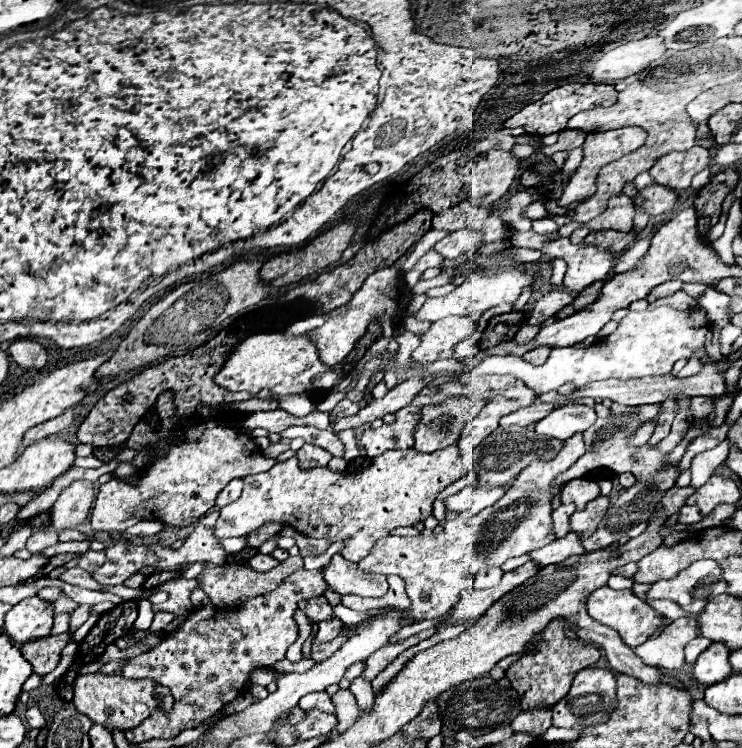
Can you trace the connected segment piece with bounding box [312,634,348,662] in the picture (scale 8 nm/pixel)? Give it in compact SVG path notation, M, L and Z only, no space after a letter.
M338 634L334 640L330 640L330 642L318 642L316 638L312 640L312 660L316 660L316 662L320 662L320 660L324 660L324 658L328 658L328 656L332 656L338 648L342 648L342 644L346 644L346 640L348 640L348 636L346 634Z

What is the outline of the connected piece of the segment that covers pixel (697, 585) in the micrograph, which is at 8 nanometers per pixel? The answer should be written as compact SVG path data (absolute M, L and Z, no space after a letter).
M696 560L676 578L656 582L646 596L650 600L674 600L684 612L698 614L706 606L706 602L724 592L726 580L722 578L720 566L714 560Z

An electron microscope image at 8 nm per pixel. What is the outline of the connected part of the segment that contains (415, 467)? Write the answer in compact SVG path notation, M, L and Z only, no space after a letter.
M458 444L442 448L432 454L420 454L414 448L408 450L388 450L382 456L372 460L372 466L356 472L356 474L346 474L346 472L332 472L328 468L310 468L302 470L298 466L298 458L292 456L290 460L276 462L268 472L260 472L254 476L244 478L244 490L240 498L232 504L226 504L220 508L220 518L216 522L214 534L218 538L230 538L230 536L246 536L252 530L260 528L266 522L282 522L298 532L310 536L310 538L330 538L332 542L336 540L346 540L346 546L340 550L340 554L346 560L358 562L362 560L370 548L384 536L388 536L390 530L398 526L414 526L418 520L424 520L432 514L432 504L436 496L450 486L452 482L460 480L462 476L468 474L472 468L472 462L460 454Z

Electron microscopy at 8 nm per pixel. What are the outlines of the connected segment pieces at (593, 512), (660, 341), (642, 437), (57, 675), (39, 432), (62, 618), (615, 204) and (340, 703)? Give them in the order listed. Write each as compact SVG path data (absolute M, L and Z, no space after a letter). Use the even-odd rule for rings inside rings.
M598 496L594 502L590 502L584 510L574 512L570 516L570 530L578 532L582 536L582 540L586 540L598 526L598 522L602 520L602 516L608 510L608 498L606 496Z
M660 306L656 310L646 310L640 312L640 326L638 326L638 312L628 312L618 330L612 332L610 336L606 336L604 340L588 346L588 348L554 348L546 360L546 364L542 366L534 366L530 362L526 362L522 356L494 356L494 370L486 370L486 372L494 372L494 374L512 374L516 378L520 378L522 382L526 382L526 386L530 386L536 394L542 392L550 392L550 390L558 390L564 384L574 384L576 388L582 388L590 382L596 380L604 380L604 378L618 378L618 380L630 380L630 378L640 378L640 376L654 376L654 374L668 374L674 366L676 360L680 358L690 358L690 356L698 356L704 362L710 362L710 358L704 352L704 336L710 328L710 322L704 314L704 310L700 308L690 308L690 310L674 310L670 306Z
M646 422L642 428L638 428L638 430L634 432L630 444L632 444L632 446L642 446L642 444L646 444L646 442L650 440L652 432L654 432L654 426L656 426L654 422Z
M69 642L61 652L61 659L56 669L50 674L45 675L41 682L44 685L52 685L56 679L61 679L63 675L68 671L70 666L74 662L74 655L77 651L79 643Z
M68 408L62 416L52 418L52 420L46 420L46 422L30 428L30 432L26 432L26 436L24 436L24 440L22 440L22 446L28 446L28 444L32 444L32 442L36 442L36 440L40 440L40 438L52 436L52 434L58 434L60 430L64 430L64 428L70 426L72 418L74 418L74 412L72 412L72 408Z
M62 612L62 614L56 614L56 616L54 616L54 628L52 628L52 634L66 632L66 630L70 628L70 616L72 616L72 612Z
M620 192L618 196L612 196L608 200L608 208L600 216L590 220L590 224L586 224L586 228L590 228L590 230L614 228L620 232L630 232L634 212L636 210L634 210L632 198L628 198L624 192Z
M338 690L331 699L336 709L336 716L338 716L336 730L344 732L358 718L356 698L354 698L354 694L350 690Z

